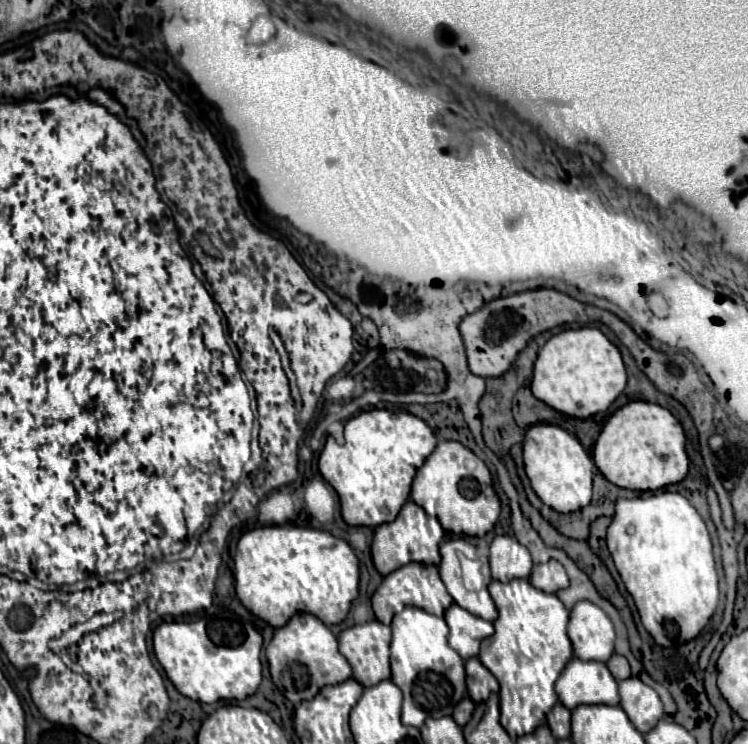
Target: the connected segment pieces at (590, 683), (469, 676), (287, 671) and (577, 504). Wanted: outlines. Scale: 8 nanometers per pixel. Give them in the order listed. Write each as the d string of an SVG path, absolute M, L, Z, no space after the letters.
M572 658L562 674L558 676L554 684L556 696L562 706L574 710L580 704L608 704L608 706L618 706L618 684L614 676L610 676L610 670L606 668L604 662L582 662L578 658Z
M478 658L466 660L466 692L478 704L488 700L490 692L498 692L498 680L486 670Z
M294 614L286 626L278 628L266 648L266 658L274 684L278 684L284 696L296 704L302 700L312 700L322 686L340 684L352 676L348 660L338 652L336 636L310 614Z
M534 424L524 434L524 470L538 498L556 512L576 512L590 504L594 462L576 436L560 426Z

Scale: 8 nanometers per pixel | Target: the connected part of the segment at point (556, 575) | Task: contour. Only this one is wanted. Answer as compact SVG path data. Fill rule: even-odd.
M548 560L532 568L530 584L534 584L534 588L542 592L558 592L562 588L568 588L568 576L562 564L558 564L556 560Z

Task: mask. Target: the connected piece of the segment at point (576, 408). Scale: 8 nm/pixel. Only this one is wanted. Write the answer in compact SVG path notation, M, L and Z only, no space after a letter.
M578 328L554 334L538 352L534 362L532 394L550 408L588 418L608 410L626 386L626 370L618 348L598 328Z

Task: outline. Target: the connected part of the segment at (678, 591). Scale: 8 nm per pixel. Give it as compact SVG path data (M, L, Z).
M654 492L650 496L632 500L618 498L614 504L612 522L606 528L606 542L620 578L634 598L642 626L648 630L654 642L662 648L670 648L672 642L684 644L696 638L712 618L718 604L718 574L712 542L696 508L682 494L674 492Z

